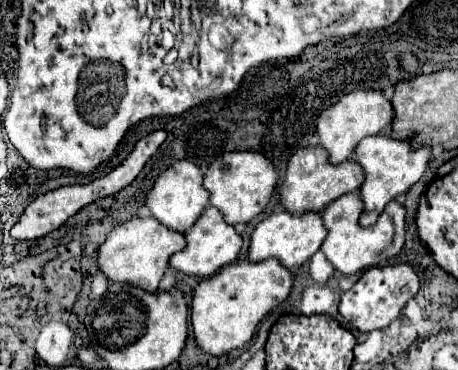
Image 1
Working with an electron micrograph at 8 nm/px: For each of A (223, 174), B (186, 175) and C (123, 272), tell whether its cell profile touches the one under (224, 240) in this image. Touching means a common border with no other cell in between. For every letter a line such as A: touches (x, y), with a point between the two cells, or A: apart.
A: touches (223, 214)
B: touches (197, 219)
C: touches (180, 250)

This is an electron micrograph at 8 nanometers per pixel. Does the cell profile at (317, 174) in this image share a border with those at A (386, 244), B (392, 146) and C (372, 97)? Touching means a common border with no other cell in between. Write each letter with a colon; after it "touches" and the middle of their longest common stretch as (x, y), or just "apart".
A: touches (339, 197)
B: touches (362, 169)
C: touches (327, 155)

